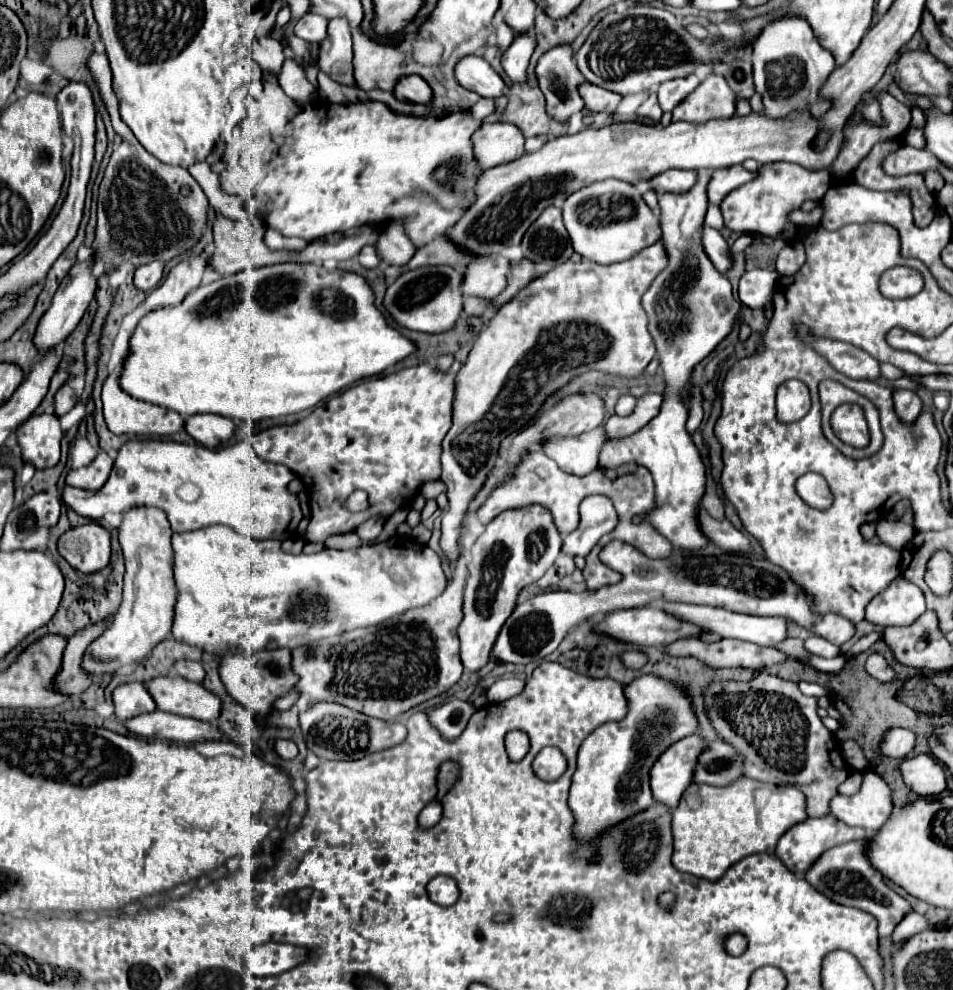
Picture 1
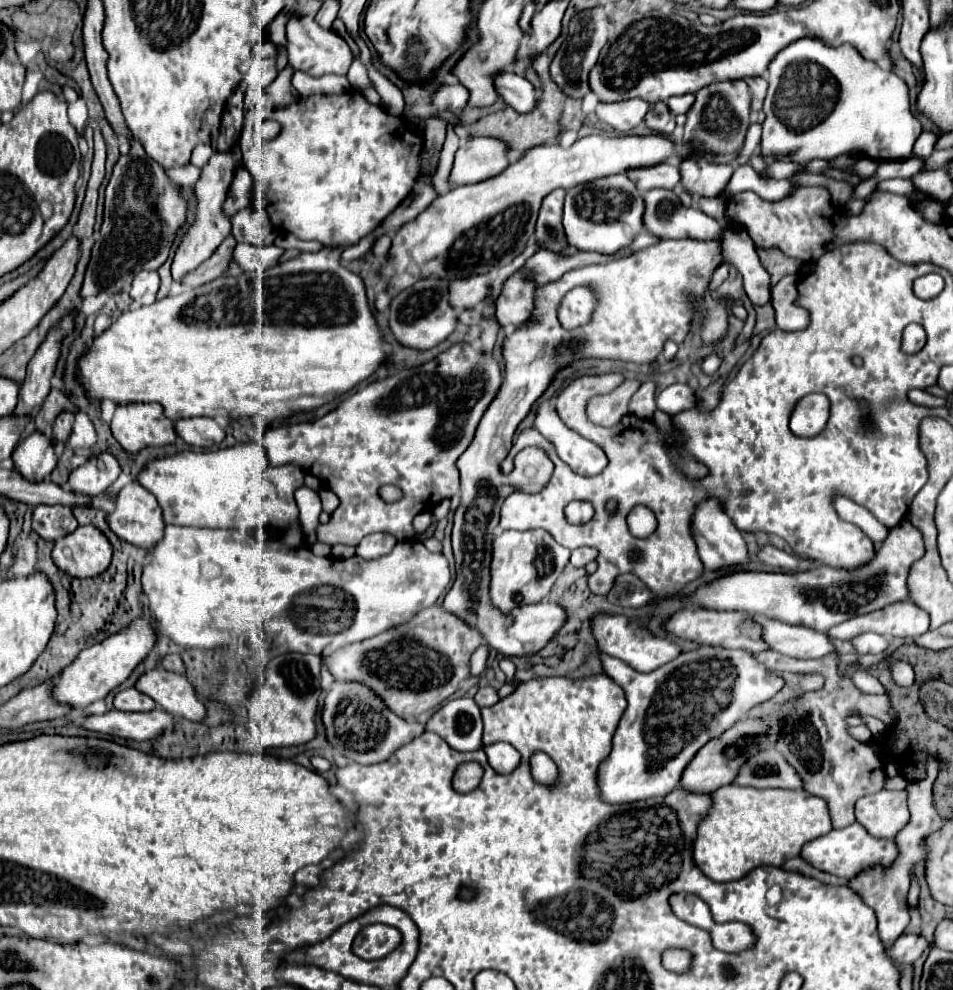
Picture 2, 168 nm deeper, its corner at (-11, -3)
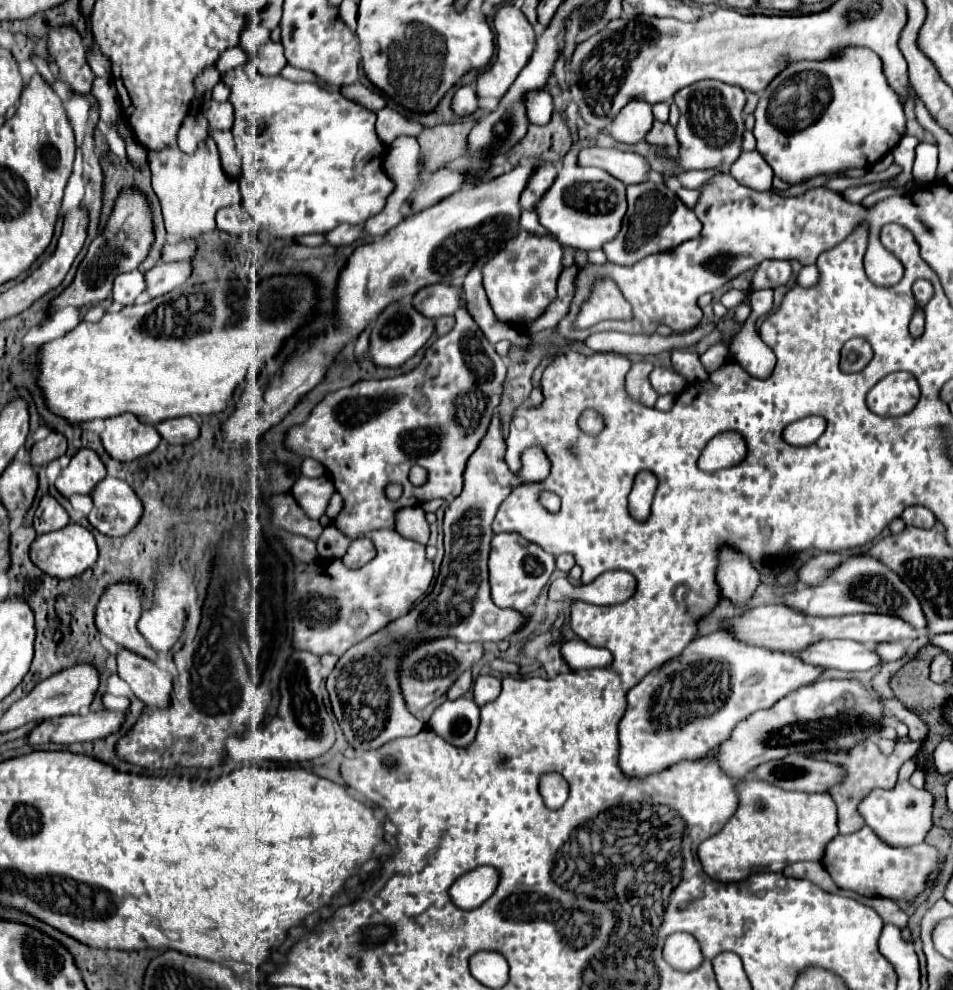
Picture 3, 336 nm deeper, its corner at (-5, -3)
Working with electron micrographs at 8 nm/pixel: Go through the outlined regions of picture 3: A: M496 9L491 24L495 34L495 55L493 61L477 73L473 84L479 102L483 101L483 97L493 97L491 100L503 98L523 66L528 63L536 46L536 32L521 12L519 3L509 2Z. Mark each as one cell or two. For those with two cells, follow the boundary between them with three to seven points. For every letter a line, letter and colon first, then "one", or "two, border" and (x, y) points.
A: one

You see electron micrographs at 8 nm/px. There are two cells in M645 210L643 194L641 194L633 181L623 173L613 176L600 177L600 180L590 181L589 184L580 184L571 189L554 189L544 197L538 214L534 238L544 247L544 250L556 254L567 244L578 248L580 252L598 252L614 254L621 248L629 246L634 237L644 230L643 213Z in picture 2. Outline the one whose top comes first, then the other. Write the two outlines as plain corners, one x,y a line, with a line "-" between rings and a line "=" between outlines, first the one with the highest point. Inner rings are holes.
623,173
600,177
600,180
568,189
562,206
562,224
568,244
580,252
619,252
644,230
644,210
643,194
=
557,188
544,197
533,236
544,250
554,254
568,244
562,224
562,206
564,206
565,196
566,190

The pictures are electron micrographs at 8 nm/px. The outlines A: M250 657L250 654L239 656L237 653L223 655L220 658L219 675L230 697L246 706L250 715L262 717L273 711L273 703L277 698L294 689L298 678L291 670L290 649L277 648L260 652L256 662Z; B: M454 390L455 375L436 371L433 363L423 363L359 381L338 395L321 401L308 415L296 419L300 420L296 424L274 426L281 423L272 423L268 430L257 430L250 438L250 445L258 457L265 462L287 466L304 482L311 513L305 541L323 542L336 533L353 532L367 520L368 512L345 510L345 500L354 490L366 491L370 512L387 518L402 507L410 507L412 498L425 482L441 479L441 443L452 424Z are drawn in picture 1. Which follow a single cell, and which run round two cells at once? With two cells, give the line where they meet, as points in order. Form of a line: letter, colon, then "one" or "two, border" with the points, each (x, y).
A: one
B: one

